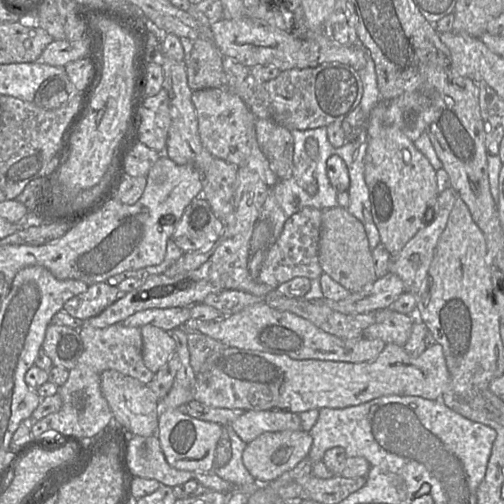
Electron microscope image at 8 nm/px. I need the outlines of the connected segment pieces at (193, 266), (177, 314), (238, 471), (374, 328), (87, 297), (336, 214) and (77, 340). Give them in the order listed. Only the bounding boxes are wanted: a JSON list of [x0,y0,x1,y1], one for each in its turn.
[[163,167,274,298],[121,307,190,331],[214,425,259,494],[362,308,415,347],[63,282,121,320],[318,209,377,293],[42,323,83,370]]

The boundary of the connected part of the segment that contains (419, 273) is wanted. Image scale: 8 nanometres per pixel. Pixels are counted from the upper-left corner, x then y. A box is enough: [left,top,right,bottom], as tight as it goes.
[389,187,457,295]

